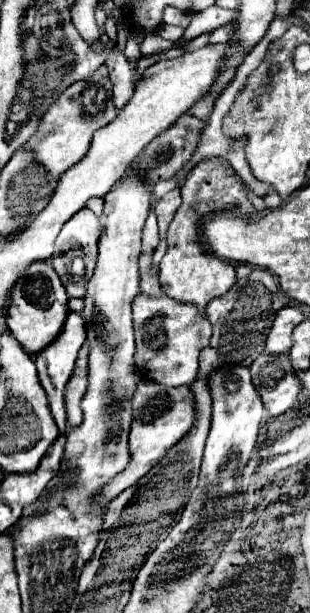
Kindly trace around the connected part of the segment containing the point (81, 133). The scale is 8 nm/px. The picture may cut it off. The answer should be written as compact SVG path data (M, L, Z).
M105 78L105 90L101 90L101 94L103 94L101 110L97 110L97 102L89 102L87 110L81 110L81 94L85 94L85 90L81 90L81 82L75 82L73 86L69 86L57 98L57 102L53 102L53 106L47 110L37 132L27 140L27 148L31 148L35 152L37 162L41 162L55 178L59 178L67 168L75 166L75 162L79 162L89 152L93 132L103 128L117 116L109 78Z

